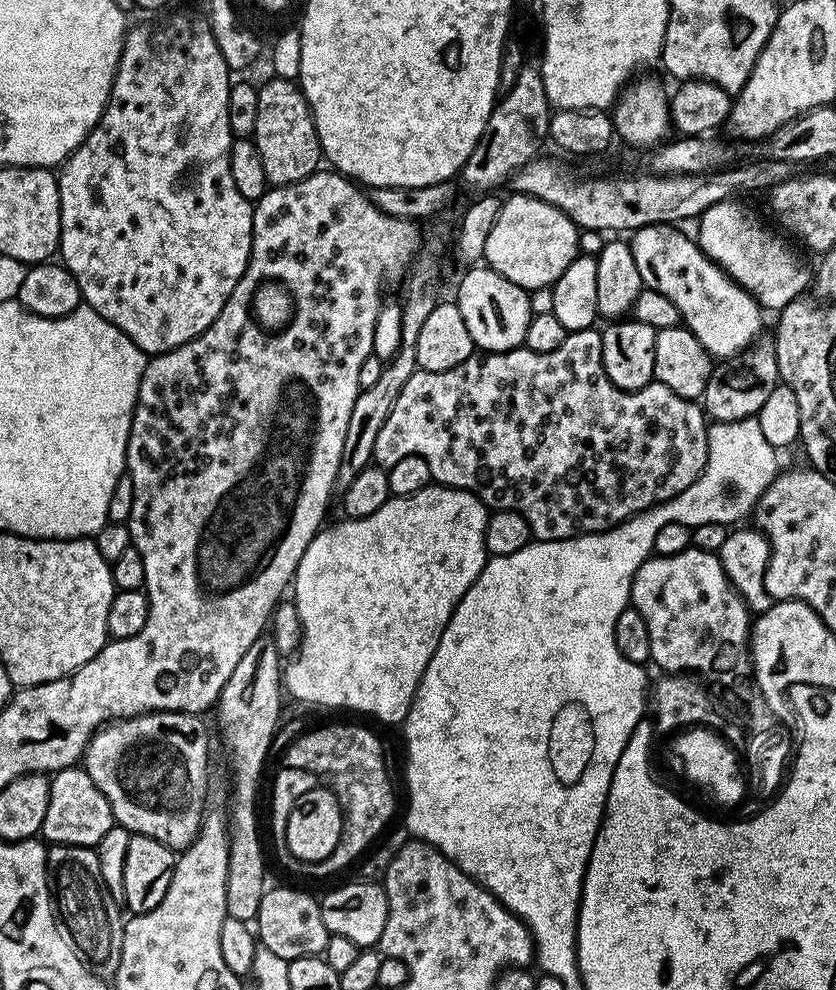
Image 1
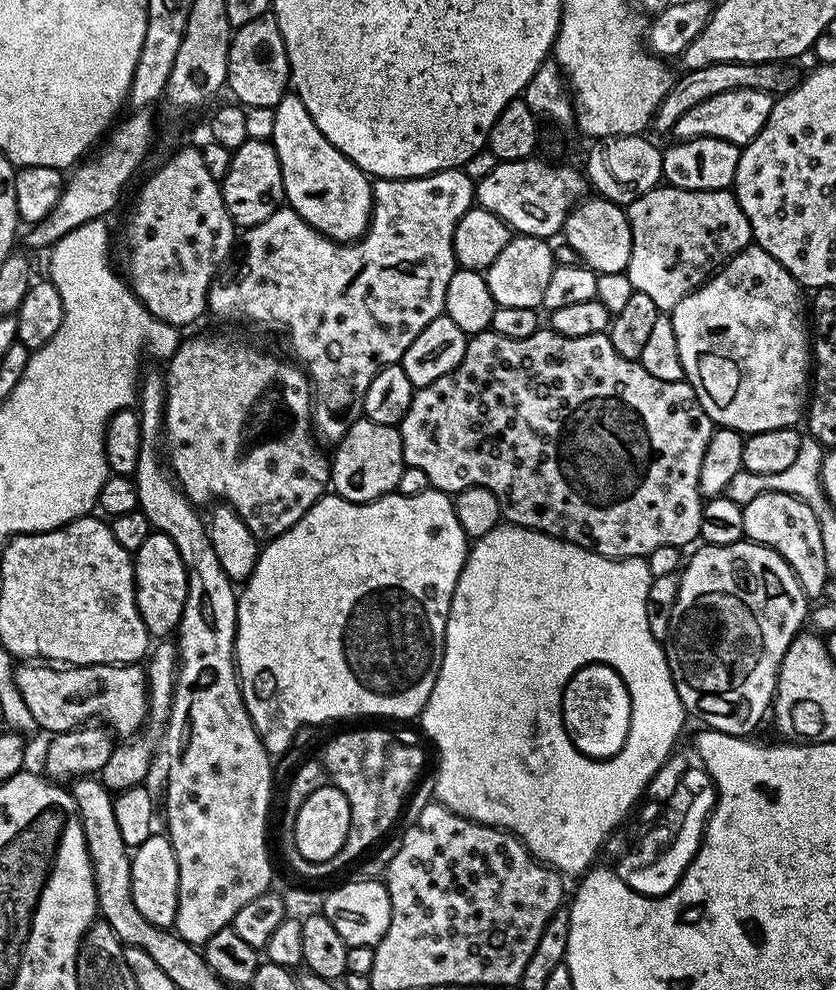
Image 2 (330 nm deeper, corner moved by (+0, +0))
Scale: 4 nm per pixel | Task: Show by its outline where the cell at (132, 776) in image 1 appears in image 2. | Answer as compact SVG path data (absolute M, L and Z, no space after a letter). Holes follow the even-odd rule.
M24 662L15 669L15 674L22 702L34 714L37 729L45 728L48 734L68 732L95 721L92 719L97 716L100 719L97 721L107 725L117 737L128 738L139 732L148 720L148 677L139 663L59 668L44 662Z

